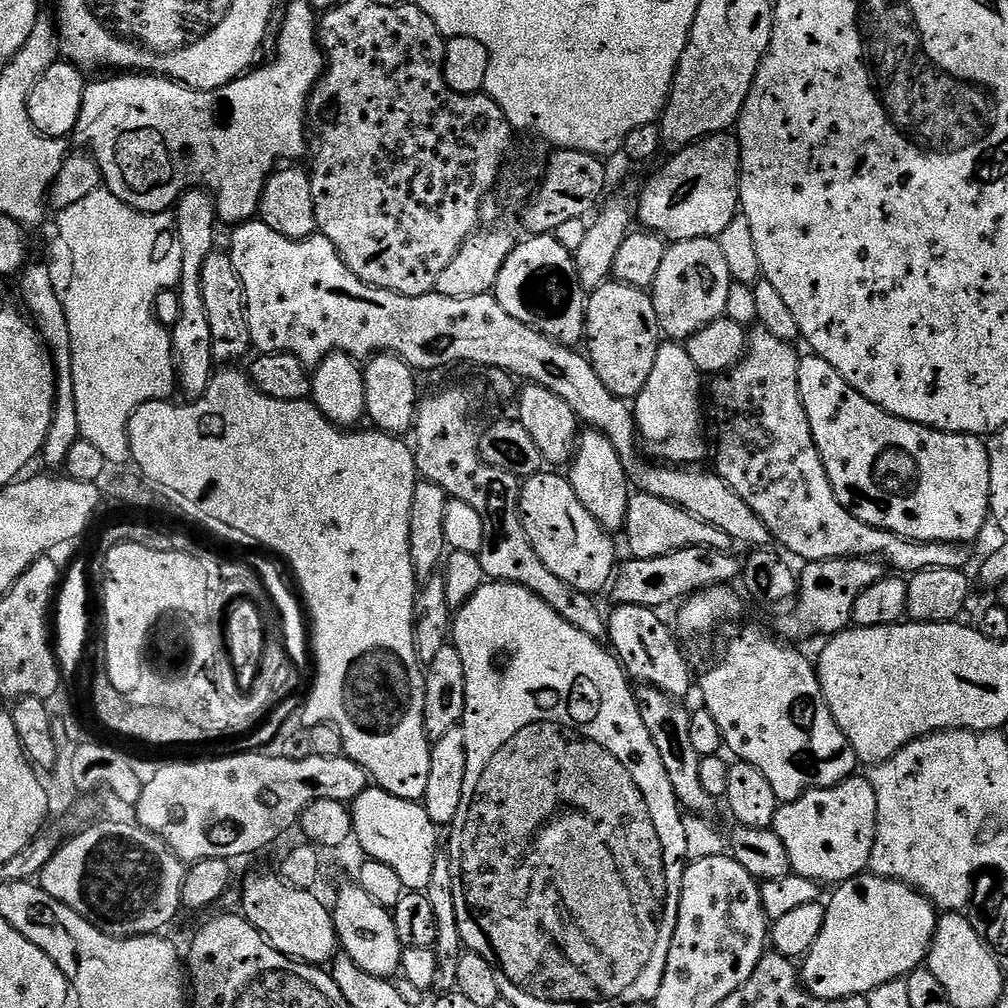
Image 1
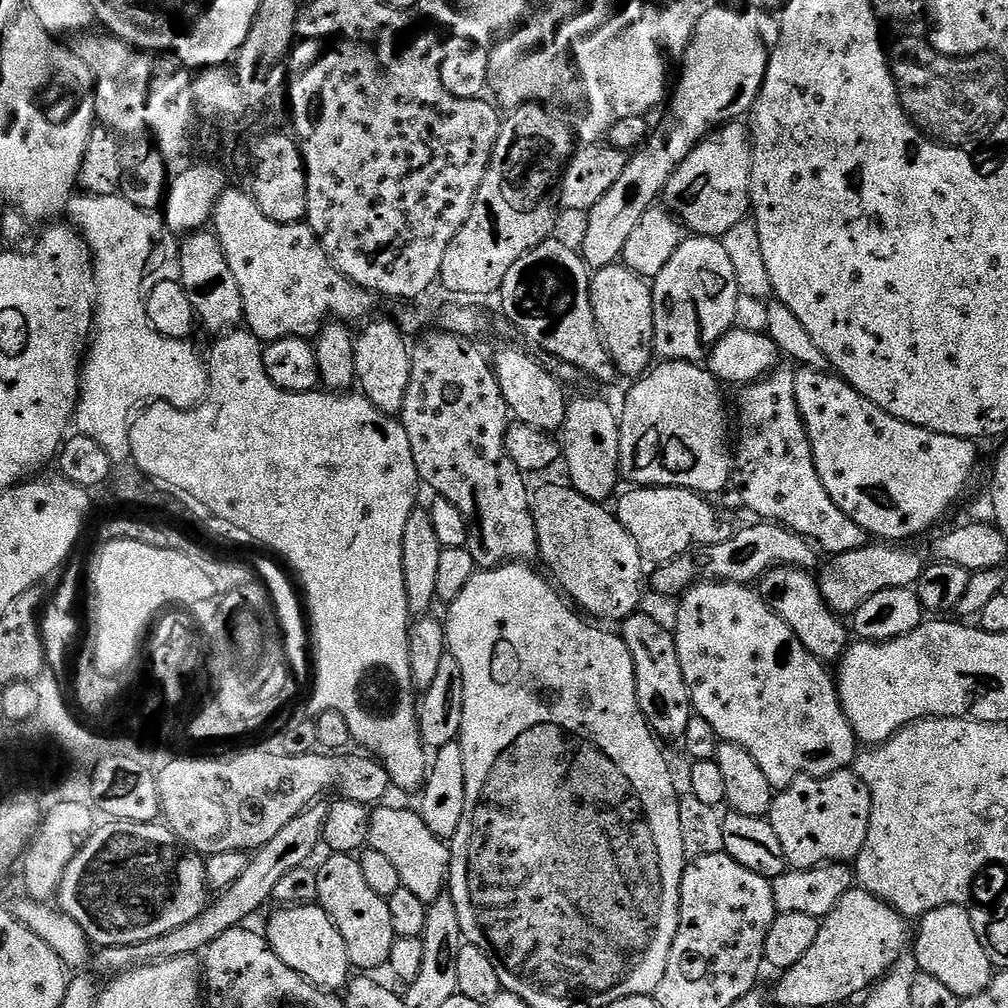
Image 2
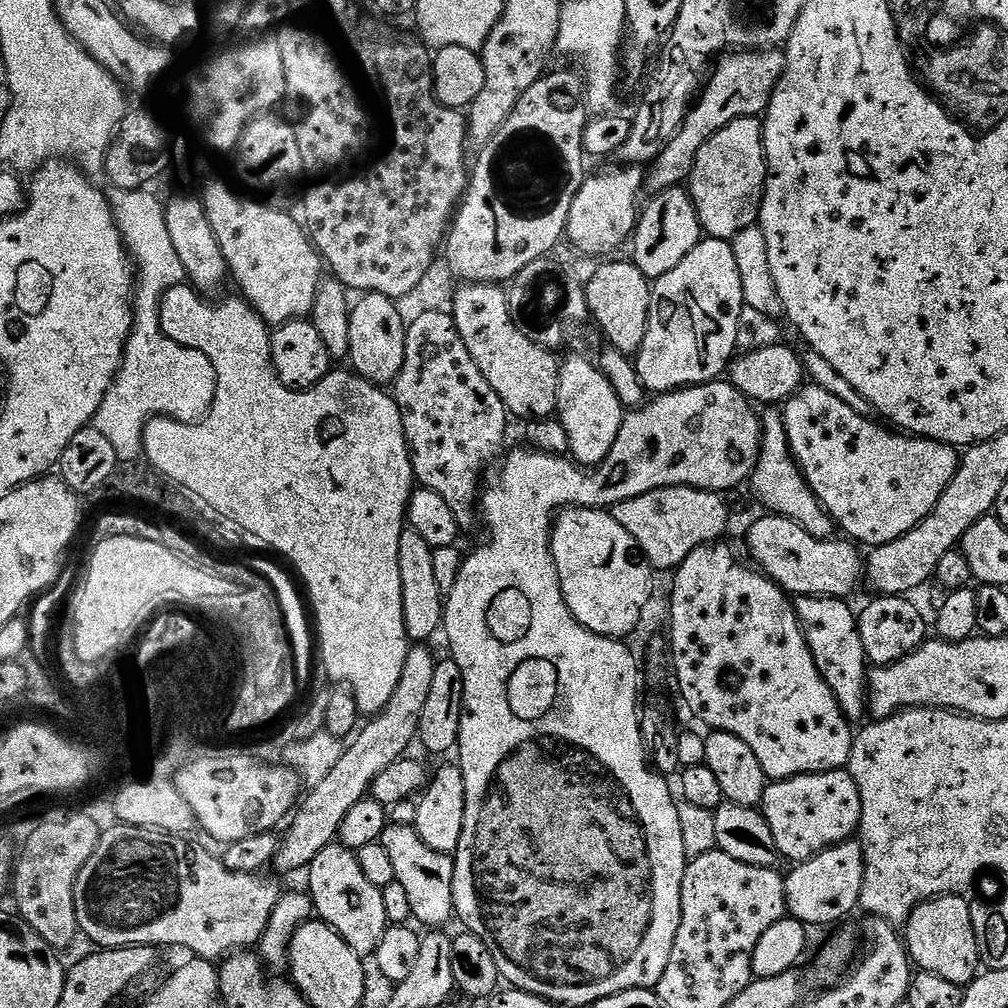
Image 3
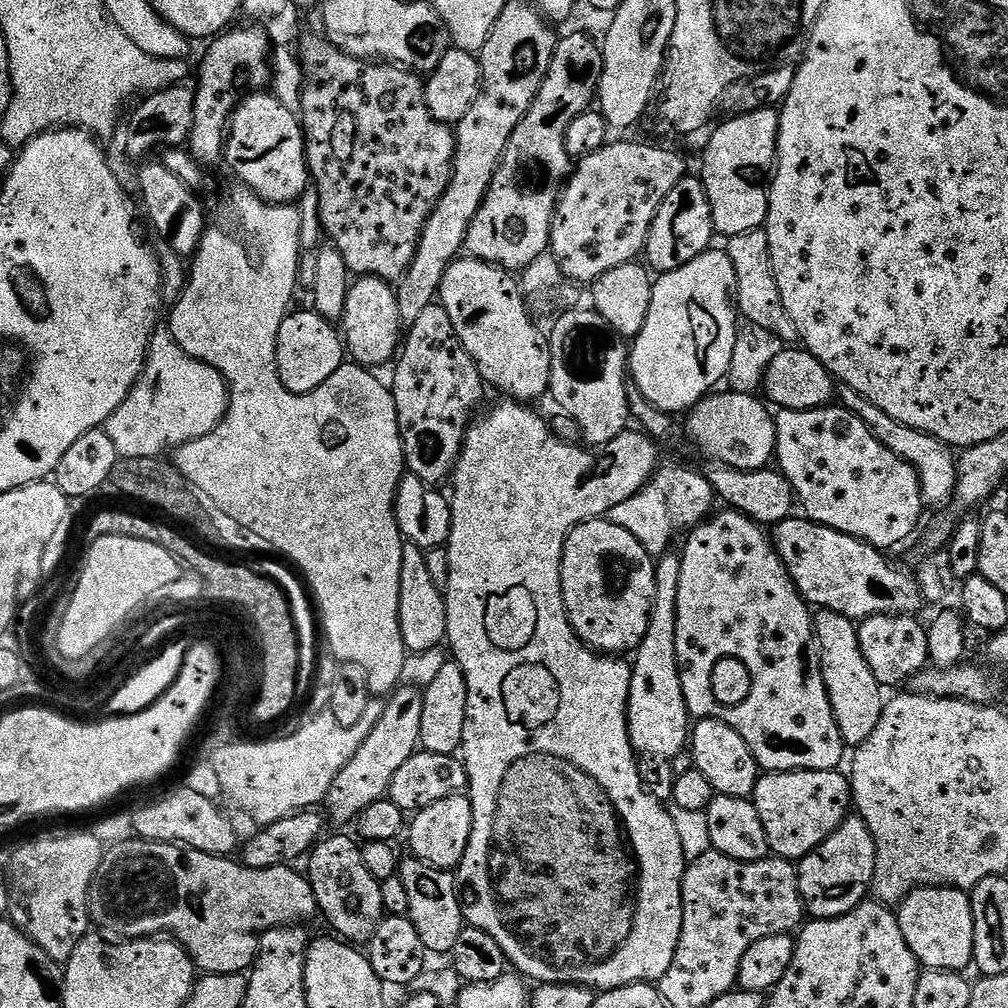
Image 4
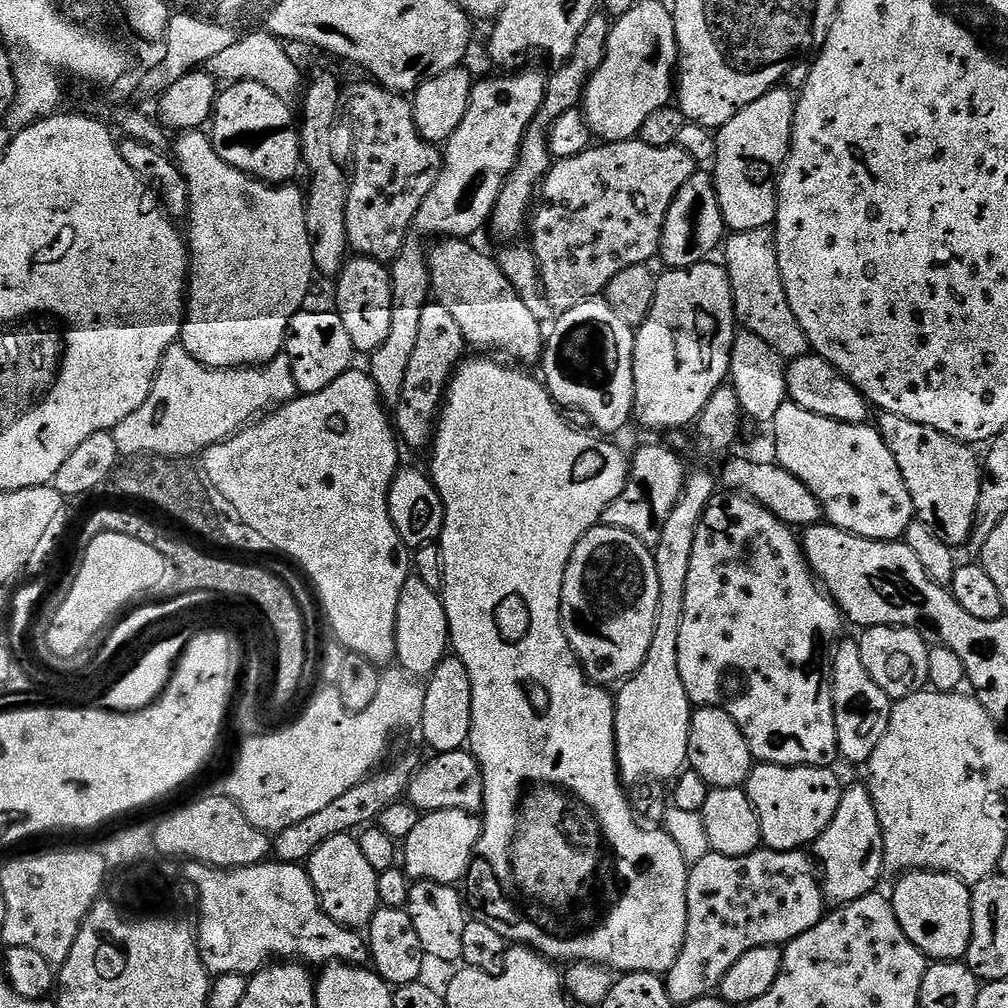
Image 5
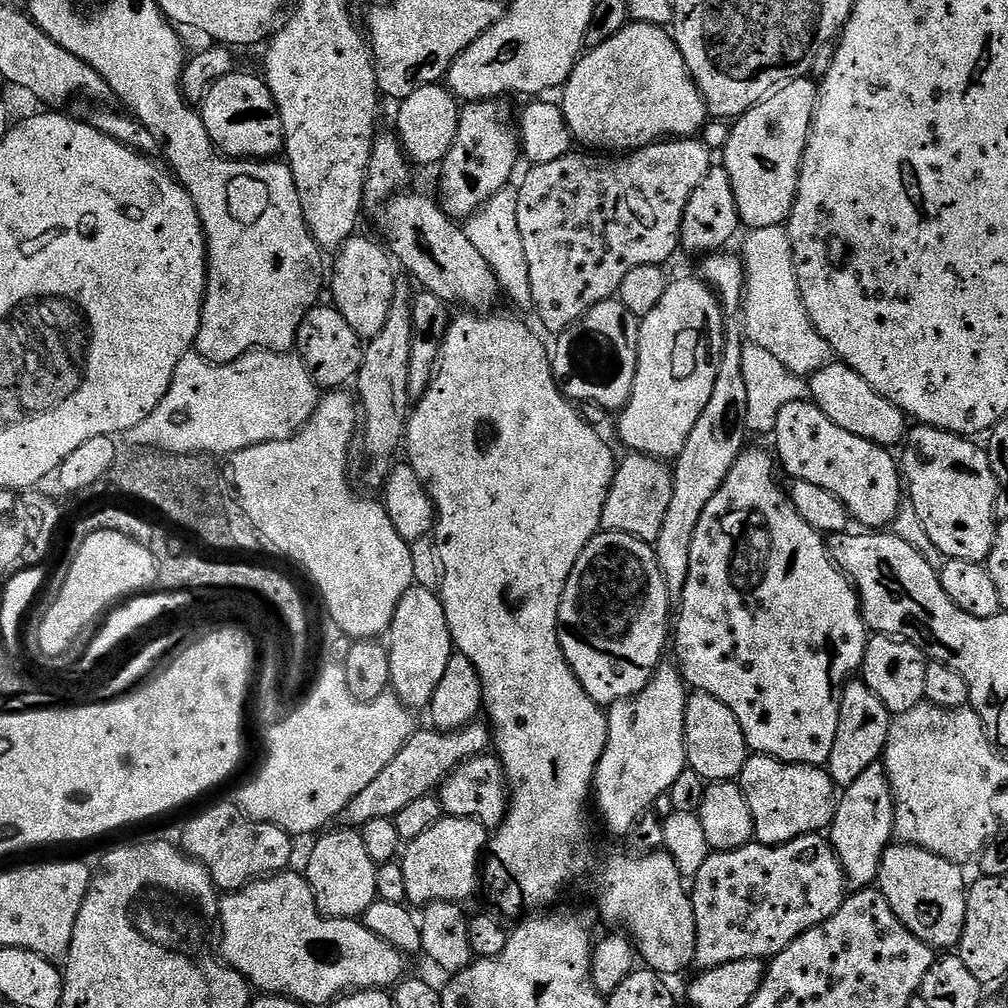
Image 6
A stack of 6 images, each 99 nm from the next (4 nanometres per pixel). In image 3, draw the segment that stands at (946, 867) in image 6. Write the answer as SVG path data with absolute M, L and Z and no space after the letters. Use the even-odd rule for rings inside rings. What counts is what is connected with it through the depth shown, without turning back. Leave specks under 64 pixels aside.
M963 895L938 896L920 904L910 914L902 932L908 955L919 971L938 974L938 978L961 986L971 984L981 967L978 938L974 938L972 904L964 899Z

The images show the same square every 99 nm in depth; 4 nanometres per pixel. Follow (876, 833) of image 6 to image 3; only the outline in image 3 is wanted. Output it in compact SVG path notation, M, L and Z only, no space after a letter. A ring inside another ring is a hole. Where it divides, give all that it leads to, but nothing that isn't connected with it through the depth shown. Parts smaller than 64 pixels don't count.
M859 839L844 840L835 844L809 860L801 860L795 865L792 873L784 876L784 889L786 890L787 915L793 920L801 920L806 926L812 924L836 924L843 916L857 911L860 895L862 894L862 878L864 877L864 851Z

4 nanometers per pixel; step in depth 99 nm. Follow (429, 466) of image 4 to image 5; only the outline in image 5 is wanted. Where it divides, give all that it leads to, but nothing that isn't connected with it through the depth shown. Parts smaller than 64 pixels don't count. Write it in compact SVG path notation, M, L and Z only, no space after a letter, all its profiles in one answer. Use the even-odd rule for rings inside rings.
M435 302L428 303L426 310L422 310L418 343L414 345L410 367L406 369L406 382L402 382L402 394L394 406L394 427L405 449L427 449L431 445L444 403L444 393L452 373L462 363L464 348L466 349L466 341L454 314L450 314L446 306Z

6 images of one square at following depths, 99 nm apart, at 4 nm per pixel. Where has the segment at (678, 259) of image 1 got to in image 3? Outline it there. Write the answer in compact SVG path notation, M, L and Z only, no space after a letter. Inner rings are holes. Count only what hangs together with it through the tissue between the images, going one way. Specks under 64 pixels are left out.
M701 239L700 244L694 246L694 250L690 250L690 254L686 254L686 258L682 258L682 262L678 262L678 266L674 266L674 270L670 270L670 274L662 274L662 278L658 278L652 284L652 301L650 302L650 318L646 326L646 338L634 357L636 373L645 389L652 394L675 392L677 388L689 388L695 384L709 384L712 380L721 379L729 371L730 365L738 352L736 347L738 342L738 318L741 316L743 309L742 278L738 278L738 262L734 262L734 250L731 243L727 240Z

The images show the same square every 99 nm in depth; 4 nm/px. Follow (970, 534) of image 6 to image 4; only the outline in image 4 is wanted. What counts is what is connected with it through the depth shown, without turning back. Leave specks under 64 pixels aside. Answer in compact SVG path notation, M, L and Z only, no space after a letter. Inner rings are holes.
M839 385L838 400L849 412L862 418L862 422L872 431L874 438L878 438L878 442L882 442L882 446L886 446L886 450L898 454L898 458L902 458L906 463L912 465L912 469L920 479L920 493L925 505L944 504L947 500L949 503L955 497L957 457L954 455L953 449L930 434L919 432L890 418L890 414L886 414L886 410L878 410L878 406L874 406L874 402L862 398L862 394L858 394L858 390L854 390L850 386Z

